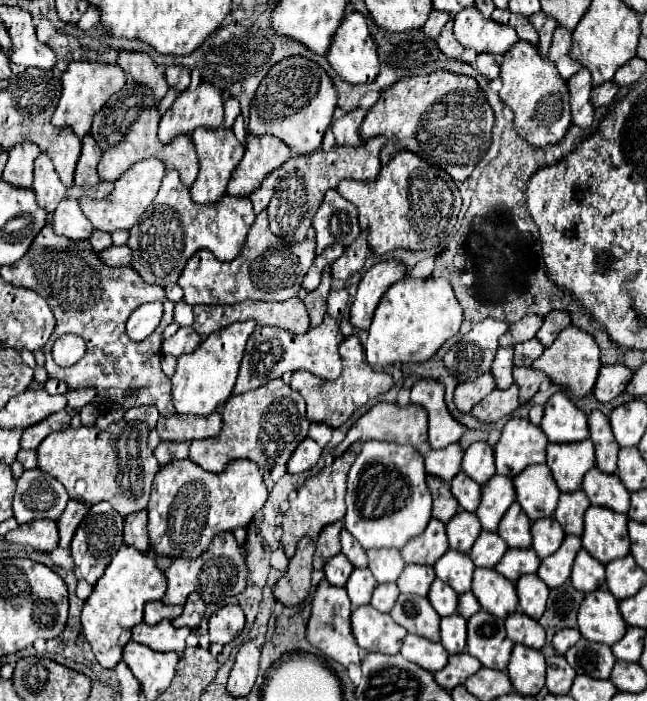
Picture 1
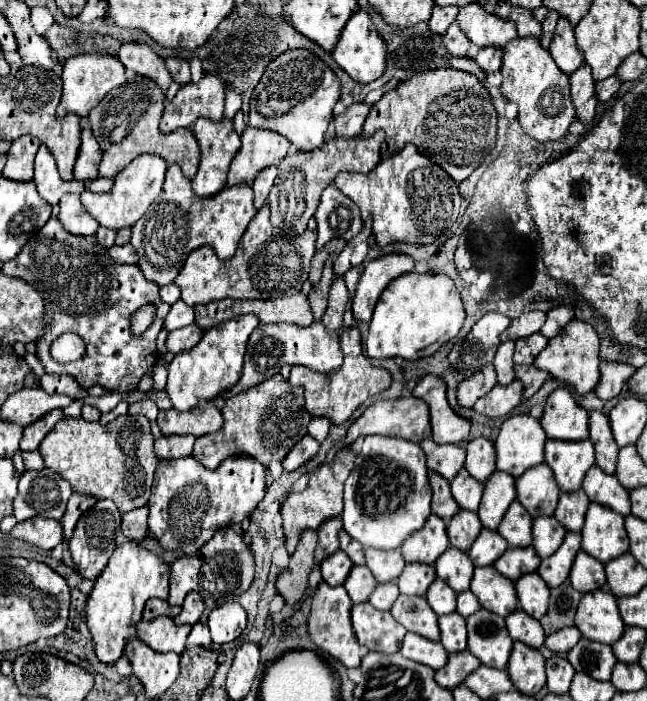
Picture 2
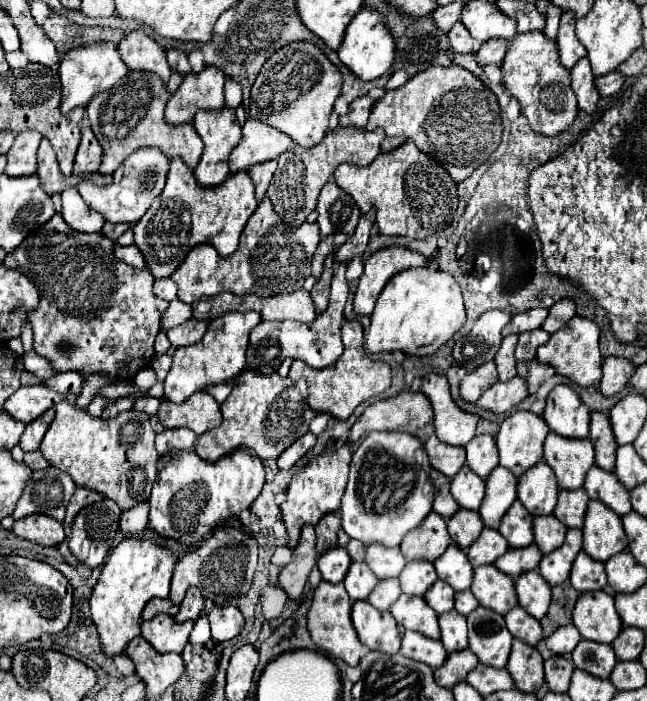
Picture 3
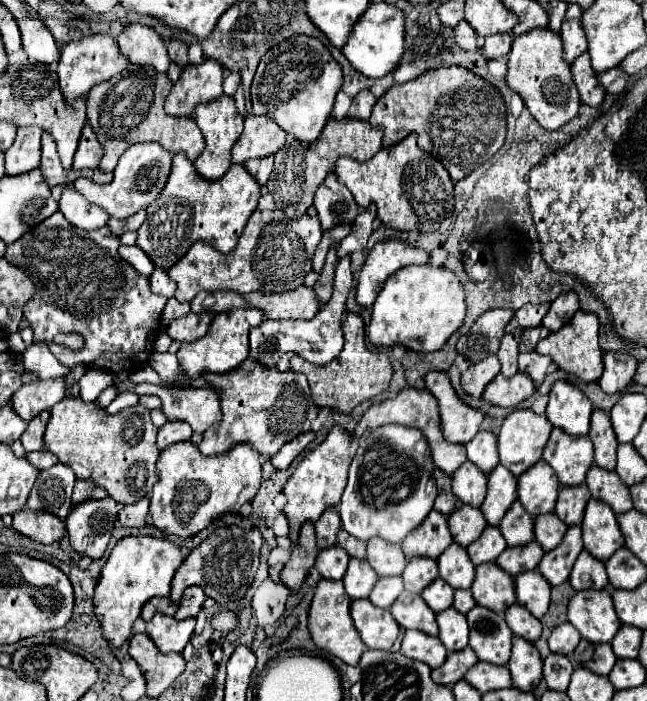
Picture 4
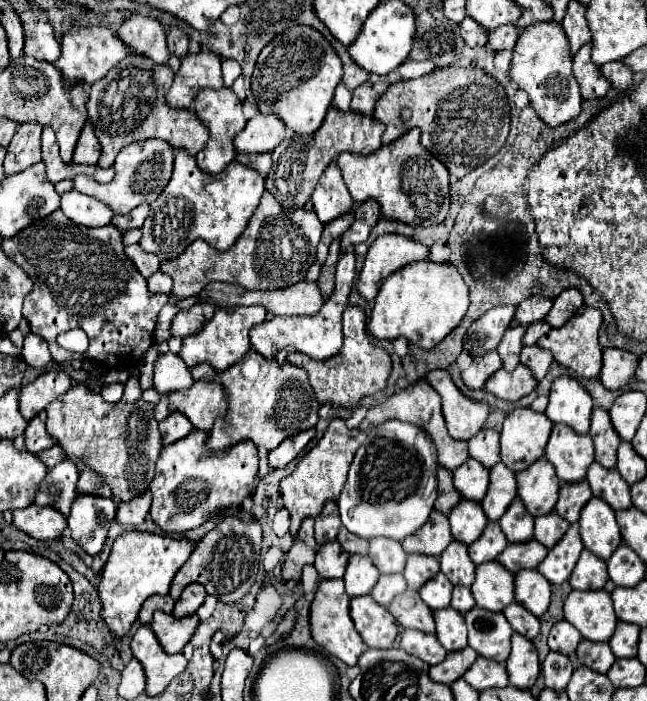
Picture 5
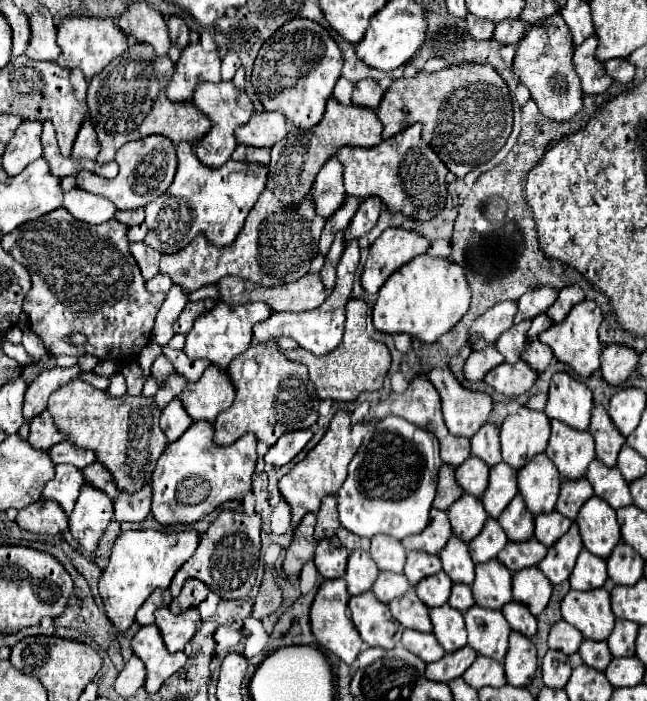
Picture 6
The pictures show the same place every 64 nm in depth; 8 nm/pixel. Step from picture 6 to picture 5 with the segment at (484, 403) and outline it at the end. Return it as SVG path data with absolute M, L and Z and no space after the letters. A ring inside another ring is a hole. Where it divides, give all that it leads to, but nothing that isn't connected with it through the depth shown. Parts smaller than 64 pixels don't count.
M448 370L428 372L426 382L442 398L442 414L450 436L456 440L470 440L472 436L476 436L490 414L488 402L472 400L466 394L462 394L452 382Z

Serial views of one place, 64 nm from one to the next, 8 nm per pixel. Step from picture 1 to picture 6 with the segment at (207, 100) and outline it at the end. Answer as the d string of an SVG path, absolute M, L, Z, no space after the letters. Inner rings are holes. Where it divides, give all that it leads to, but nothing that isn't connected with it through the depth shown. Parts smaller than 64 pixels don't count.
M190 42L180 60L174 64L174 76L168 84L168 98L174 102L192 100L192 92L198 82L220 82L220 54L206 52L200 42Z

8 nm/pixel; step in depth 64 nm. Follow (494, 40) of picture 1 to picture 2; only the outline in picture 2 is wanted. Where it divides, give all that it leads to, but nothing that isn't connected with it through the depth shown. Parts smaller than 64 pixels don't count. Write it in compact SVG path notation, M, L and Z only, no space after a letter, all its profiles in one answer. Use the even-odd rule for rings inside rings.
M470 2L460 12L456 22L460 24L462 32L478 46L500 46L504 48L510 40L514 40L516 24L510 20L502 20L496 14L484 10L482 4Z

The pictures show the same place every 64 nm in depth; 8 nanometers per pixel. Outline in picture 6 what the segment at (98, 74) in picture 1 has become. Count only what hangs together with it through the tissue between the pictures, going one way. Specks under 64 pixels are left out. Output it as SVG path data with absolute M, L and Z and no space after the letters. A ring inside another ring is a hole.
M66 16L58 26L60 56L56 60L62 68L80 68L84 76L90 80L94 72L100 72L112 58L120 56L128 48L126 32L116 24L114 18L96 18L96 16Z

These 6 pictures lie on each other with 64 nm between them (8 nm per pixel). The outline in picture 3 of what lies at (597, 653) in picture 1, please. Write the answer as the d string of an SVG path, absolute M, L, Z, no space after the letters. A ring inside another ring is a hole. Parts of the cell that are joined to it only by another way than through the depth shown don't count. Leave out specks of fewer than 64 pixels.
M580 640L572 652L572 662L576 668L586 670L598 678L608 678L616 666L616 654L610 644L598 644L590 640Z

